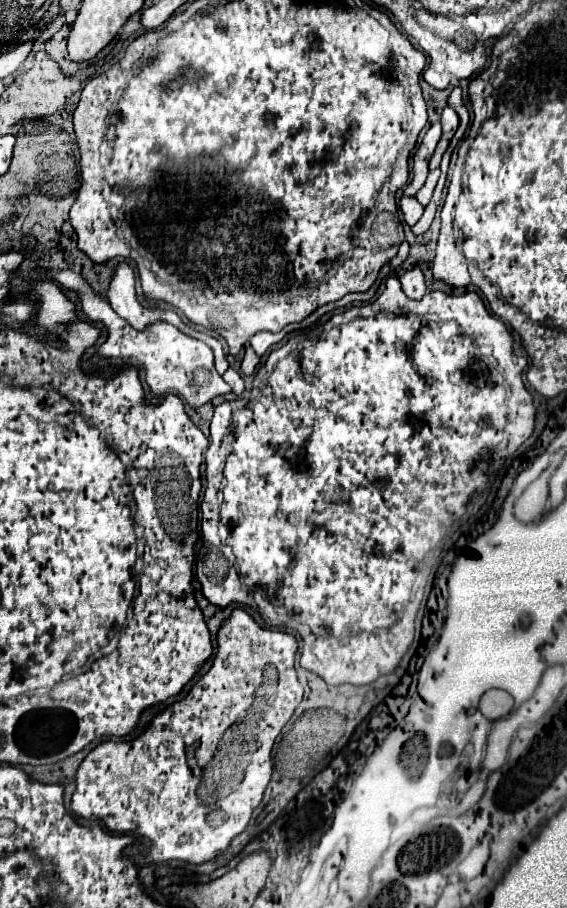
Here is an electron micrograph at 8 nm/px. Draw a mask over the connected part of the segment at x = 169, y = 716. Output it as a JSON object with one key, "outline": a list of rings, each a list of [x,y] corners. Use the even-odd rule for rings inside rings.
{"outline":[[[237,608],[221,628],[217,644],[219,648],[211,670],[199,678],[185,700],[157,714],[141,736],[129,742],[99,744],[77,770],[77,790],[71,800],[73,814],[99,820],[113,832],[137,832],[151,842],[149,858],[153,862],[185,860],[203,864],[223,852],[247,828],[271,780],[271,750],[275,738],[303,700],[303,686],[293,666],[299,648],[295,636],[279,630],[263,630],[245,610]],[[193,744],[199,744],[195,750],[201,768],[199,774],[193,774],[187,764],[187,748]]]}

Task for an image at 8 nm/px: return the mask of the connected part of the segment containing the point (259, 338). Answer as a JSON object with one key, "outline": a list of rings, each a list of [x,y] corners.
{"outline":[[[281,330],[281,332],[257,332],[253,338],[251,338],[251,348],[259,354],[259,356],[263,356],[271,346],[275,346],[285,334],[287,334],[289,330]]]}

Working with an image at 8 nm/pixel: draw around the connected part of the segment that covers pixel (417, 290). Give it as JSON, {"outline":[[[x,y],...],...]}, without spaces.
{"outline":[[[413,268],[413,270],[407,270],[407,272],[403,272],[401,276],[399,276],[399,280],[401,280],[401,286],[403,286],[403,292],[407,294],[407,296],[411,296],[411,298],[423,298],[425,296],[425,292],[427,292],[427,288],[425,288],[425,278],[423,278],[423,272],[419,270],[419,268]]]}

